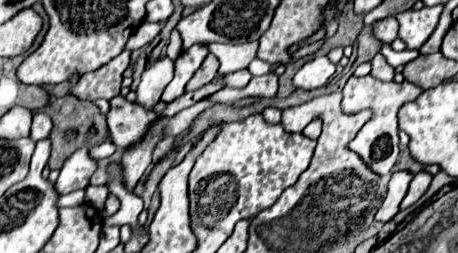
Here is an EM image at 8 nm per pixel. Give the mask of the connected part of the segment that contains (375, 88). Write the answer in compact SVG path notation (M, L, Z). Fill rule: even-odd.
M351 76L343 88L343 102L341 102L341 108L343 112L359 112L359 110L365 110L365 108L371 108L373 110L373 118L365 124L365 128L359 130L357 138L349 144L349 148L353 152L357 152L361 156L361 160L371 168L371 172L375 172L377 176L385 176L385 174L391 174L397 158L399 158L399 136L397 136L397 110L409 102L409 100L415 100L419 94L423 92L421 86L415 86L413 82L407 82L403 80L401 84L397 82L381 82L373 76L363 76L363 78L357 78L357 76Z

